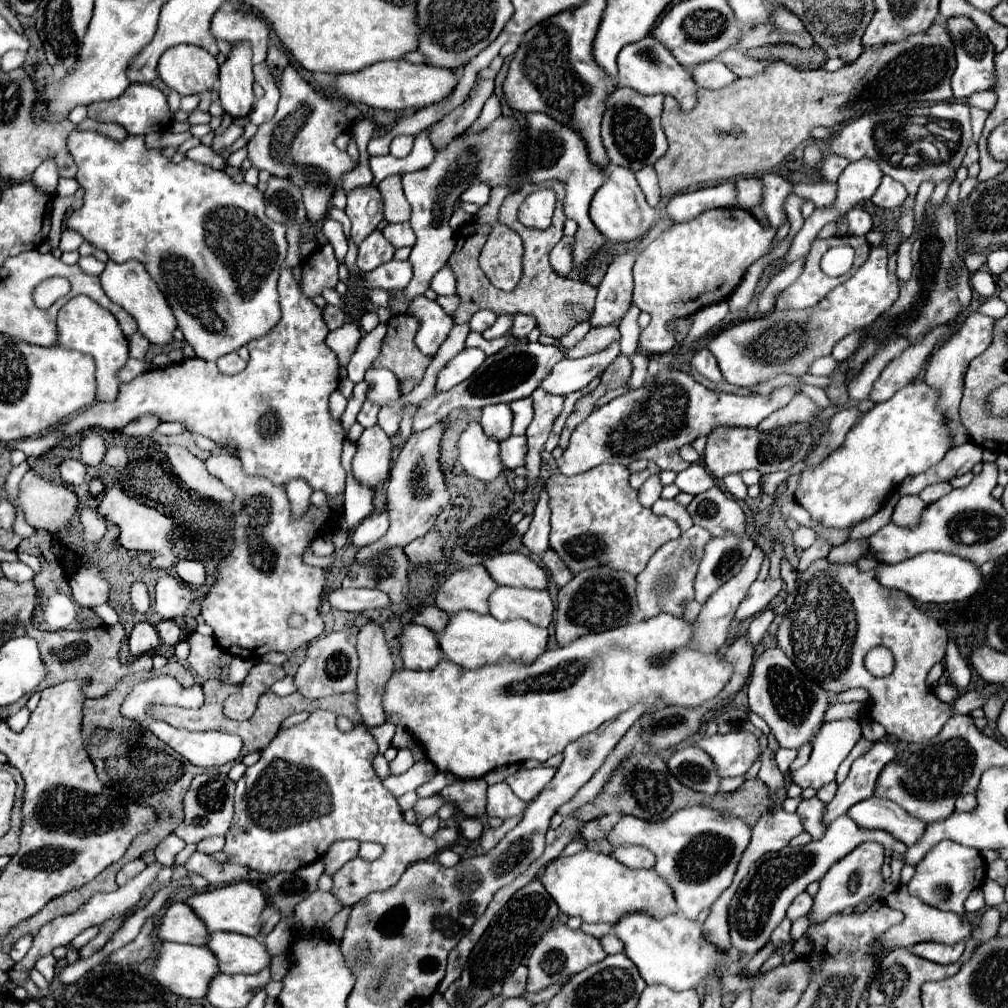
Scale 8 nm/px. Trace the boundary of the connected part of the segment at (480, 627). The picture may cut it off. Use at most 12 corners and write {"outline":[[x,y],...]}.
{"outline":[[464,609],[440,631],[444,659],[466,669],[500,657],[532,663],[548,631]]}

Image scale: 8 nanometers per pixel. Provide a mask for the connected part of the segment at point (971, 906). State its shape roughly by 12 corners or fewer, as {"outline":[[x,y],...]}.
{"outline":[[970,893],[966,911],[974,913],[984,909],[984,895]]}

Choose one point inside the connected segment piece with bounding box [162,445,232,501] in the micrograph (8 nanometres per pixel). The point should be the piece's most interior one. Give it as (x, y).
(192, 471)

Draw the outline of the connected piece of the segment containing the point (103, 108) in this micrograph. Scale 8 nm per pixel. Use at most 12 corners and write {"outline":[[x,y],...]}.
{"outline":[[144,83],[88,107],[88,117],[130,135],[166,131],[172,111]]}

